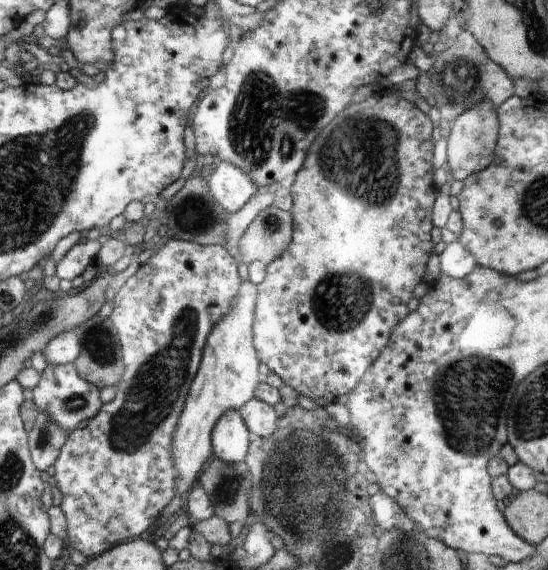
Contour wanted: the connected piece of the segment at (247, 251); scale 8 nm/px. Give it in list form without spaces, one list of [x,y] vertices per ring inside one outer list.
[[[274,206],[263,209],[239,241],[242,261],[247,266],[255,261],[265,266],[276,262],[289,250],[293,230],[293,216],[290,212]]]

